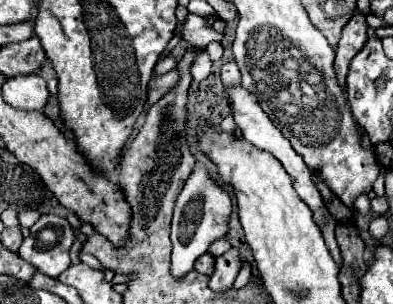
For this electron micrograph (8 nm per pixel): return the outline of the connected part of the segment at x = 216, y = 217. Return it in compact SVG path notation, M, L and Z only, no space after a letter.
M197 165L191 171L191 177L187 177L173 211L173 223L171 223L171 243L173 243L173 255L171 255L171 273L173 277L183 277L193 269L193 263L199 255L203 255L209 245L223 237L229 229L229 219L233 213L233 197L227 189L223 189L219 183L213 181L209 175L209 169L205 165Z

